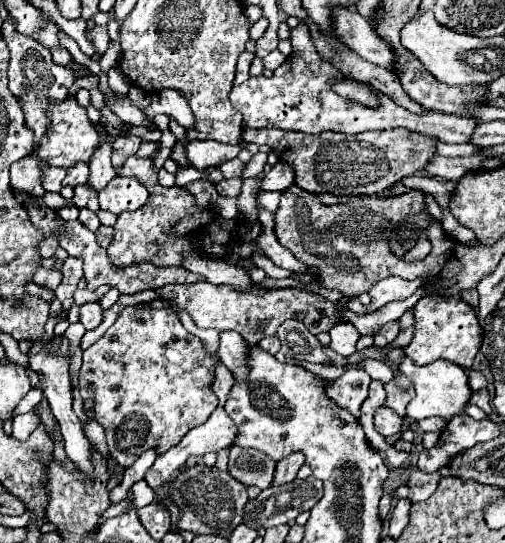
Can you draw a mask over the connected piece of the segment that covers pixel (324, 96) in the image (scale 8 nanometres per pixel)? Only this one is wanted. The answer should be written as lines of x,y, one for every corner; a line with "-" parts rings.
298,23
296,29
292,29
292,55
288,55
286,63
282,63
282,67
278,67
274,71
272,77
250,77
248,81
244,81
242,85
234,87
230,93
232,105
244,115
244,127
276,127
276,129
284,129
284,131
302,131
302,133
322,133
322,131
338,131
338,133
362,133
362,131
370,131
370,129
396,129
396,127
404,127
422,135
430,135
434,139
440,139
444,143
468,143
470,141
470,131
474,131
474,123
478,123
478,119
466,119
466,117
458,117
458,115
442,115
442,113
434,113
434,111
426,111
426,115
414,115
402,107
398,107
392,99
388,99
386,95
382,95
378,101
378,107
366,107
360,103
354,103
346,97
340,97
334,89
332,89
332,81
342,79
342,75
336,71
336,67
330,67
326,63
322,63
318,59
318,53
314,51
314,45
310,45
310,31
306,29
306,23

